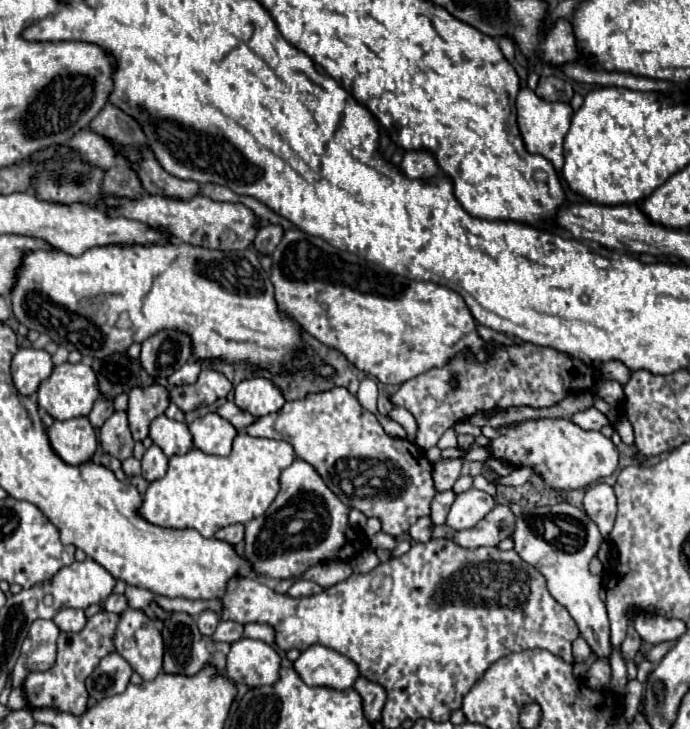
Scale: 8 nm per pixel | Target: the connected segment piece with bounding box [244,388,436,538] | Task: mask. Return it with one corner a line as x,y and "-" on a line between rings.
334,388
324,394
308,394
304,400
286,402
282,410
268,414
264,418
254,420
250,426
244,428
250,436
264,436
264,438
276,438
286,440
294,446
296,458
308,462
320,478
326,482
326,486
350,508
358,508
368,518
376,516
382,520
382,532
400,538
408,532
410,524
414,524
418,518
430,514
430,502
436,494
434,482
432,482
432,464
426,458
426,452
420,450
410,440
392,438
384,432
382,424
378,422
378,416
368,412
346,388

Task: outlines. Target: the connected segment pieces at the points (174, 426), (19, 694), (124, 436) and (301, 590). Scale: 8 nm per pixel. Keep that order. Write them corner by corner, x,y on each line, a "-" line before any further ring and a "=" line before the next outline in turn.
160,414
152,424
150,424
150,438
160,450
172,458
180,456
192,450
192,436
190,430
184,422
170,420
168,416
=
13,687
9,695
7,707
10,710
18,710
26,707
26,696
22,687
=
114,412
104,426
100,428
100,444
104,452
112,454
118,460
126,460
132,456
134,440
128,428
128,414
126,412
=
298,580
290,586
288,590
288,596
292,598
302,598
302,596
312,596
312,594
318,594
322,590
322,586
318,586
316,582
312,580

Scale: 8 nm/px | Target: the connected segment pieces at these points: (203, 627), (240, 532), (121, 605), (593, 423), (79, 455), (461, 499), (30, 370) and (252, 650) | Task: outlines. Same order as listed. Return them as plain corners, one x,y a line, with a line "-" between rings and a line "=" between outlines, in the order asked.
204,610
200,616
198,616
198,628
204,636
212,636
216,626
218,626
218,614
212,612
212,610
=
232,524
232,526
220,528
214,536
216,536
218,540
222,540
222,542
228,542
230,546
236,546
236,544
242,542
242,538
244,538
244,526
242,526
242,524
=
112,594
112,596
104,602
104,608
106,608
108,612
116,612
116,614
124,612
124,610
128,608
128,598
126,598
126,594
=
592,406
592,408
572,414
570,422
576,422
576,426
580,426
582,430
600,430
604,424
608,424
608,418
=
72,418
54,422
46,428
52,450
70,466
80,466
92,460
98,440
88,418
=
470,488
456,496
446,524
454,530
466,530
476,526
492,508
496,506
494,498
482,490
=
20,348
12,358
12,378
20,394
32,396
40,382
50,376
54,364
46,350
=
240,638
232,644
228,654
228,678
236,684
264,686
278,680
280,656
262,640

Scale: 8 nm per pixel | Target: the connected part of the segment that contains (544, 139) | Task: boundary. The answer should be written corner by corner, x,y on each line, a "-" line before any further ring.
522,88
518,92
518,98
516,98
516,112
518,112
518,126
520,126
522,140
526,144
526,150
530,154
544,156
546,160
550,160
554,164
556,170
562,170
562,164
564,164
564,152
562,152
564,136
570,130
570,120
572,120
572,114
574,114
570,104
562,104
562,102
550,104
550,102
544,102
542,98
538,98
532,90

